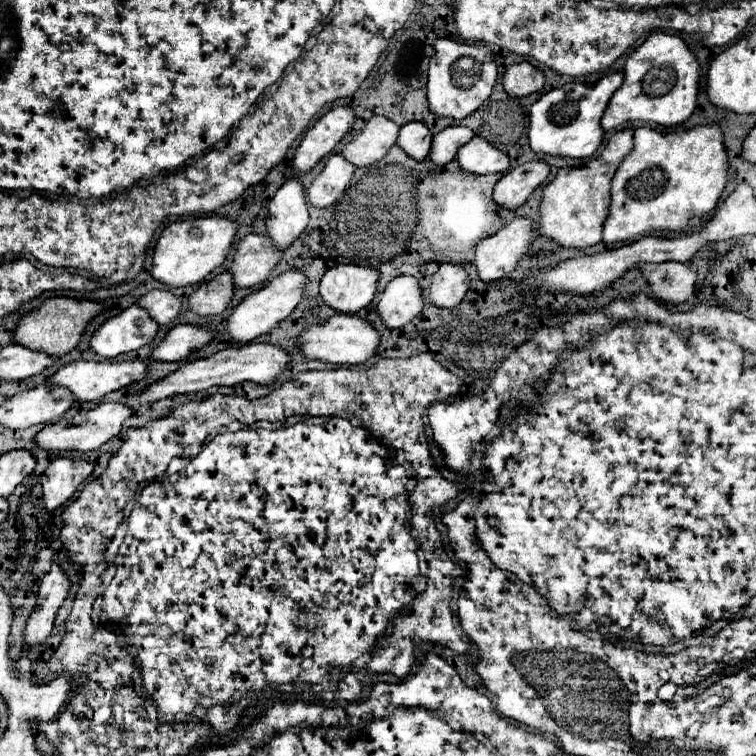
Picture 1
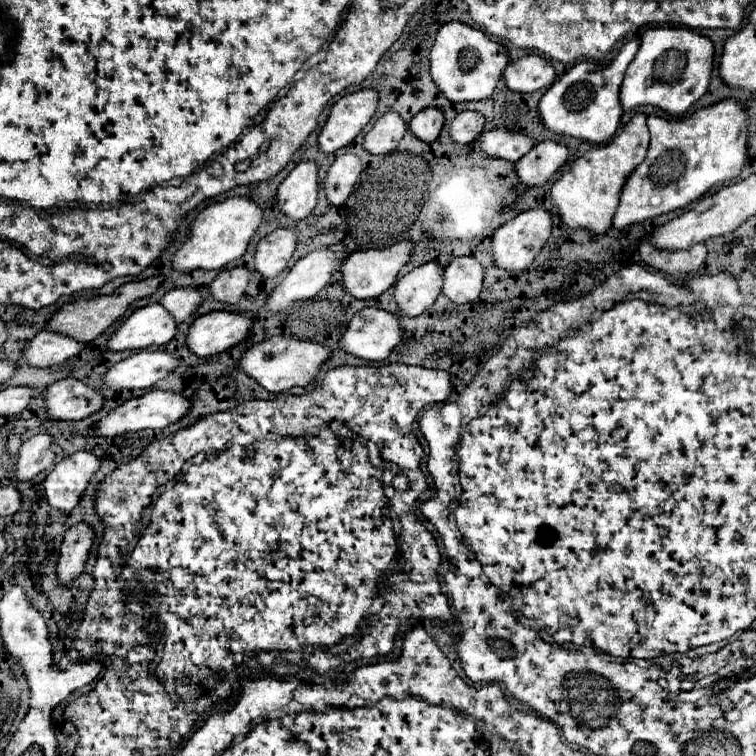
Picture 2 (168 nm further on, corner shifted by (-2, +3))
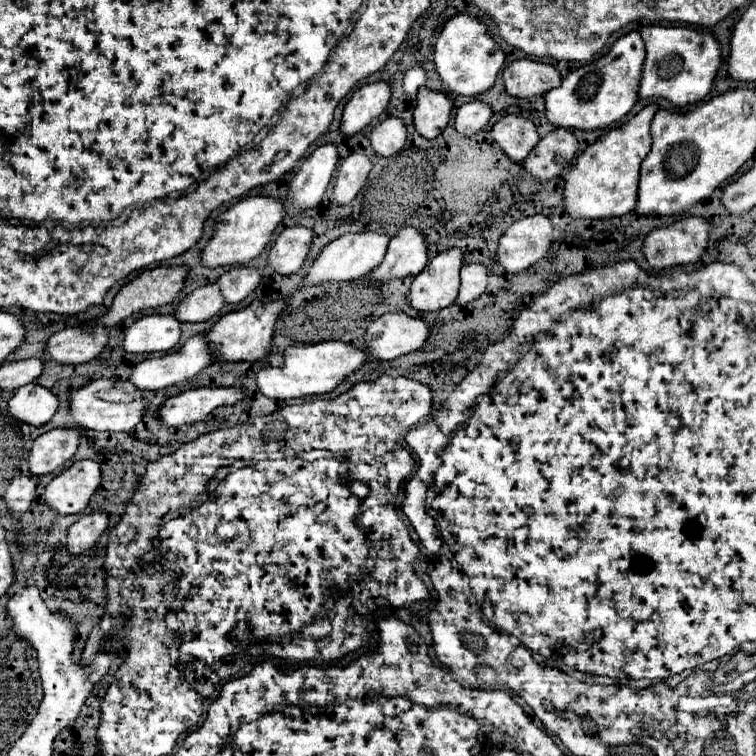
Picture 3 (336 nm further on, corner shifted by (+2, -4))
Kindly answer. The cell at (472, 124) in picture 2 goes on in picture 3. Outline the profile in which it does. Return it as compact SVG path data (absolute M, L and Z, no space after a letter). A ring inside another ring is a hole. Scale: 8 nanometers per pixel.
M469 100L461 108L457 108L455 128L463 136L473 136L481 132L481 128L489 122L491 116L493 116L493 110L489 104L479 102L479 100Z

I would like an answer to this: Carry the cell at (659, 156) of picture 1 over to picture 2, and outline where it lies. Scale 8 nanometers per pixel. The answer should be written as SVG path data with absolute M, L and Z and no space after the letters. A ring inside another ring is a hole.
M723 99L707 109L699 109L685 119L669 121L651 115L647 117L647 127L651 133L649 151L623 185L621 203L613 217L615 229L625 229L691 205L715 185L737 179L747 159L747 113L733 99Z

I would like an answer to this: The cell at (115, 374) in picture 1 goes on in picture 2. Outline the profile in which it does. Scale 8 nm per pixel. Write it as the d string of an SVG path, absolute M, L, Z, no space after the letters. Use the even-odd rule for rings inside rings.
M139 351L115 365L111 365L101 381L109 389L149 389L177 367L177 357L163 351Z

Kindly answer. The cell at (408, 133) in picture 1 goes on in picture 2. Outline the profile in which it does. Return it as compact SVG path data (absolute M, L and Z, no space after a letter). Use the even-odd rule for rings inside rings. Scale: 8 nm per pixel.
M431 107L419 111L409 123L409 131L421 141L435 141L439 137L441 127L443 127L443 113Z

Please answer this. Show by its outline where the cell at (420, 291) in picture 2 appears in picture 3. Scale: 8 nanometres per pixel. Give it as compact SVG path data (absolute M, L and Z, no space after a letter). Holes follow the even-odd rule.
M449 248L439 252L413 280L409 304L419 314L447 308L455 302L459 292L459 270L463 266L463 252Z

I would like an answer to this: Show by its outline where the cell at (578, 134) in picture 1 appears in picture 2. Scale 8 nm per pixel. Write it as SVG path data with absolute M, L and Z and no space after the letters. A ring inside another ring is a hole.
M629 41L623 45L619 55L609 65L597 63L577 63L571 71L567 71L561 79L557 79L547 93L539 99L537 113L543 121L543 127L551 133L559 133L565 137L573 137L589 143L605 143L619 125L621 105L619 105L619 87L625 77L629 63L637 53L639 41Z

